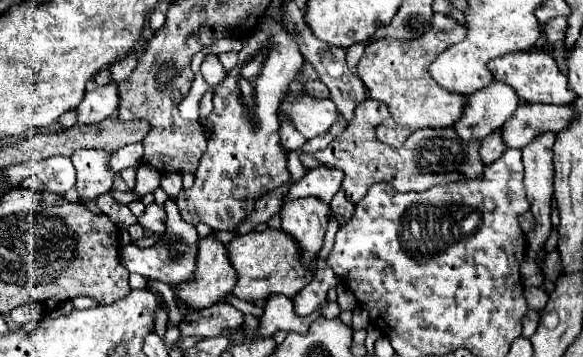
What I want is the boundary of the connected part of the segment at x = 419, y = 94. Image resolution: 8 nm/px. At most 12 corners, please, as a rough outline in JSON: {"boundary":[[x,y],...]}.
{"boundary":[[467,29],[365,47],[357,73],[393,117],[391,147],[423,127],[453,127],[467,97],[447,93],[429,65]]}

